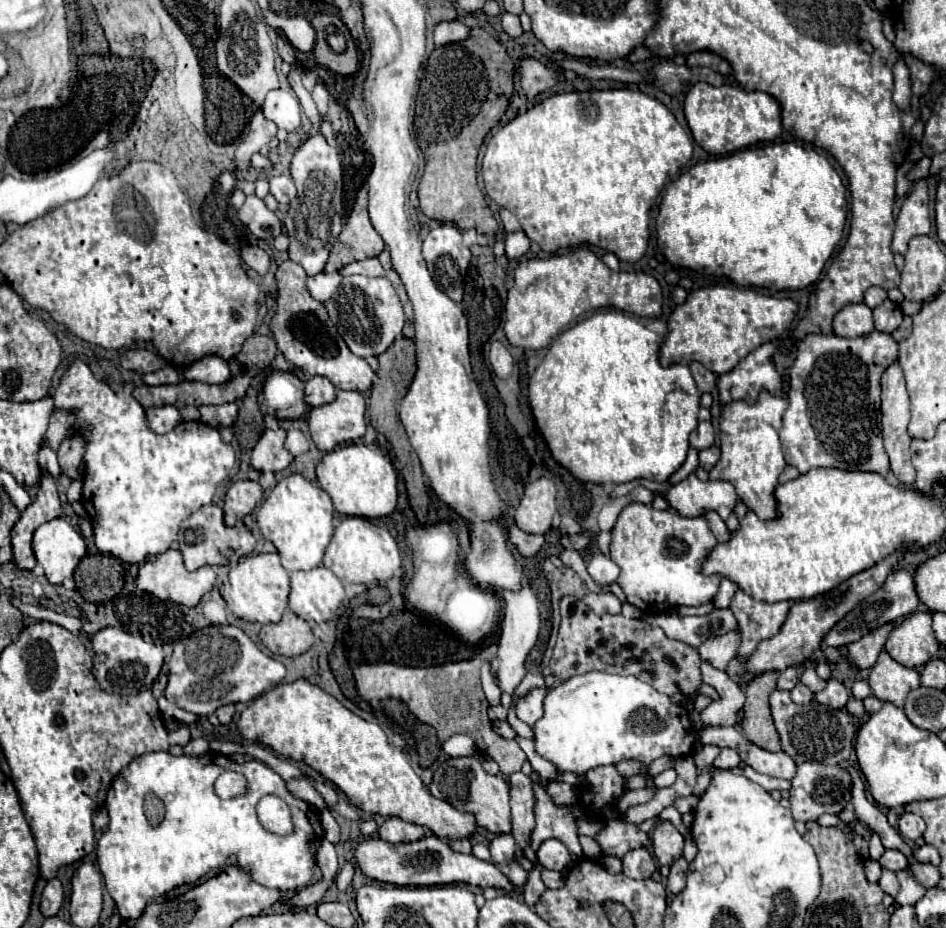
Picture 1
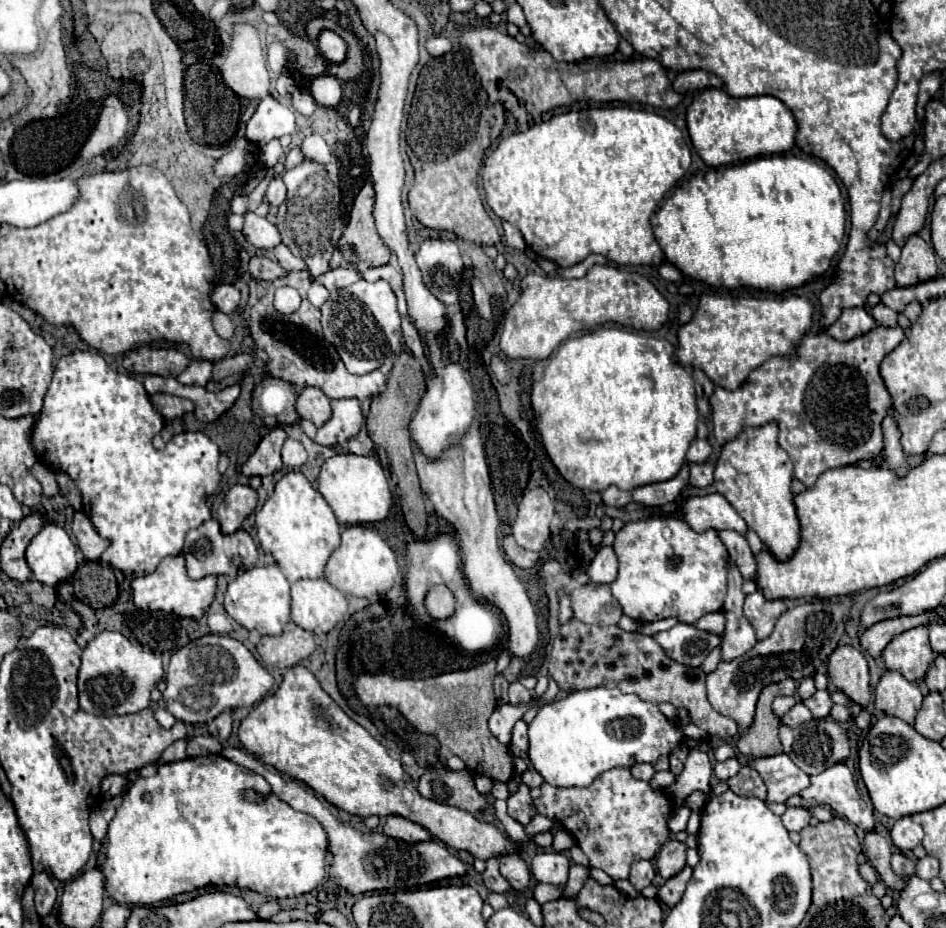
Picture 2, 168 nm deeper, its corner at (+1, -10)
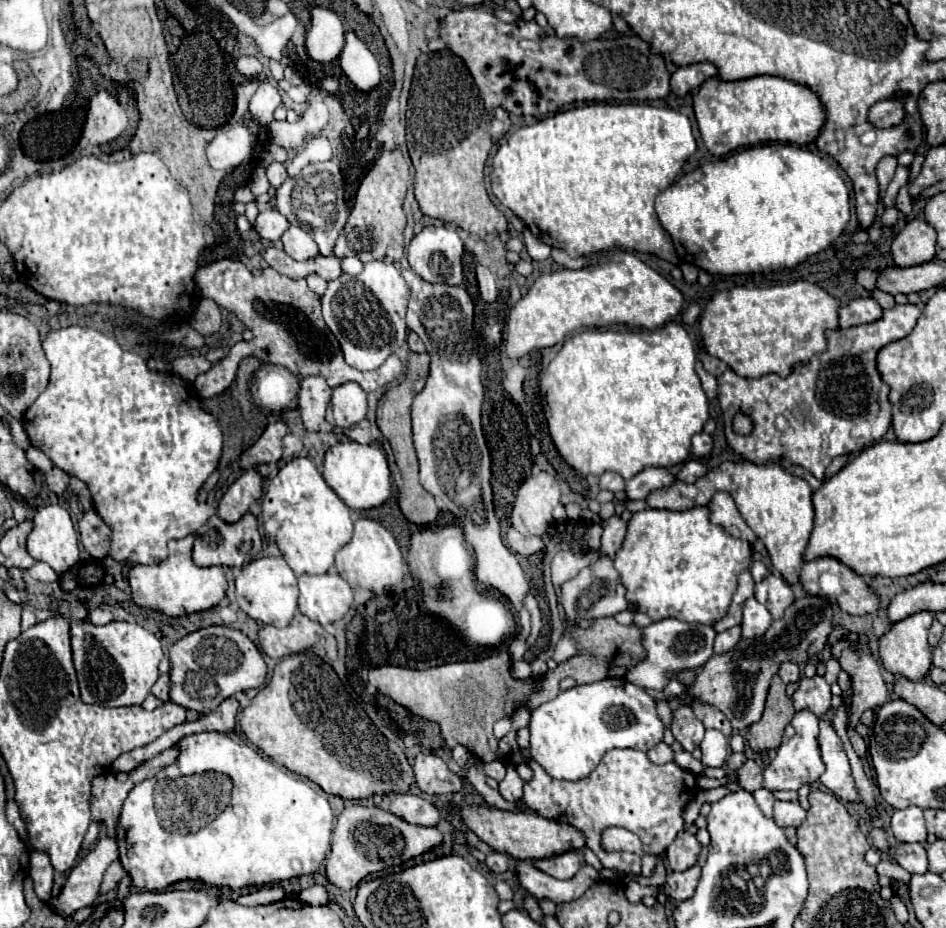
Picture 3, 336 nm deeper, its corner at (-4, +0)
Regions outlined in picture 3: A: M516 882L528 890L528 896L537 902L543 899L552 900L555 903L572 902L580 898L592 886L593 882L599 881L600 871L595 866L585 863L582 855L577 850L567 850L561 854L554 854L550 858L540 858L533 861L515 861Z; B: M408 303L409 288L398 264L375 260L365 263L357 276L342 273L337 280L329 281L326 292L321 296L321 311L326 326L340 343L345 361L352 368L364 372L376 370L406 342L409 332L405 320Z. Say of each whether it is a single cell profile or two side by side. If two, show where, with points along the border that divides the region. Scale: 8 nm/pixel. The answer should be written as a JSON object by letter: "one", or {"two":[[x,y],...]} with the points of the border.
{"A":{"two":[[530,862],[545,873],[560,880],[572,877],[584,862]]},"B":"one"}

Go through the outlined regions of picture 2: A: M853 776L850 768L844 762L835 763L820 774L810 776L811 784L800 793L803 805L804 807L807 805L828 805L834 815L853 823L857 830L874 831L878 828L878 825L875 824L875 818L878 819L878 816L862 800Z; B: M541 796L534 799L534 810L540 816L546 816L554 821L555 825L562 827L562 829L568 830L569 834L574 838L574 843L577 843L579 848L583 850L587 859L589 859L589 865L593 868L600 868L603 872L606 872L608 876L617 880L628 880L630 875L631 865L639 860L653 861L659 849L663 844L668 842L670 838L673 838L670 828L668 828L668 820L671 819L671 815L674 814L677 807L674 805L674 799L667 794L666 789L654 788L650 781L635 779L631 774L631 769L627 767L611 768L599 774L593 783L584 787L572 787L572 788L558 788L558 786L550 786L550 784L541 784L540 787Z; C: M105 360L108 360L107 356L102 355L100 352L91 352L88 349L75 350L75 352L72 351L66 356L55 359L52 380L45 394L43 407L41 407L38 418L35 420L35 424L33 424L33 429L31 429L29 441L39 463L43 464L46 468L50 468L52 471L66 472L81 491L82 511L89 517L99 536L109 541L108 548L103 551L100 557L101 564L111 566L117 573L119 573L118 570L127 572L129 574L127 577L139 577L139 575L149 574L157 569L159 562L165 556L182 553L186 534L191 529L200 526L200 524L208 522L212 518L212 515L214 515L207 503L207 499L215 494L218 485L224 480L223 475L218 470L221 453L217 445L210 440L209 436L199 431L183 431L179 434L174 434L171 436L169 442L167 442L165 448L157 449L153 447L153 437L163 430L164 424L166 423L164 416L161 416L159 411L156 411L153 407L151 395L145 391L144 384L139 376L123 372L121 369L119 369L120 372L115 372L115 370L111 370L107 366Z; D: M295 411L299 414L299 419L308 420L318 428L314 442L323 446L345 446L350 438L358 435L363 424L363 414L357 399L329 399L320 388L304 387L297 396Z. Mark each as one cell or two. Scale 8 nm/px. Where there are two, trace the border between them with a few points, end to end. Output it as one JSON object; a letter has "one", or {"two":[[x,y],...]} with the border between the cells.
{"A":"one","B":"one","C":"one","D":{"two":[[331,399],[331,415],[318,428]]}}

